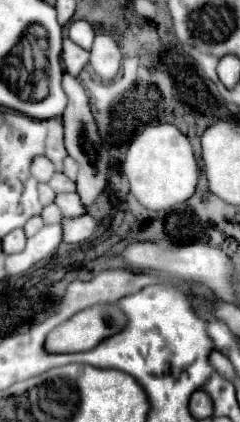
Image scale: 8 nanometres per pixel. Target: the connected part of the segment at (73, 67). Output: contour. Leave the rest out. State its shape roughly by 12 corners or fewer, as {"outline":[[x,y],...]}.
{"outline":[[63,38],[67,74],[77,76],[89,60],[89,52]]}

